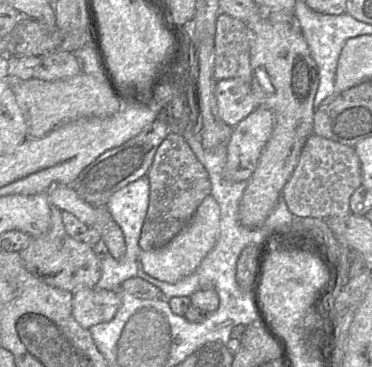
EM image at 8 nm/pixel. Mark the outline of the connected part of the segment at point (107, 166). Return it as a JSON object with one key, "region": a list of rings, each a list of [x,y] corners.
{"region":[[[167,117],[156,119],[135,137],[117,148],[106,151],[88,165],[71,185],[77,195],[94,208],[106,207],[109,198],[128,184],[147,176],[156,150],[171,133],[172,126]]]}

